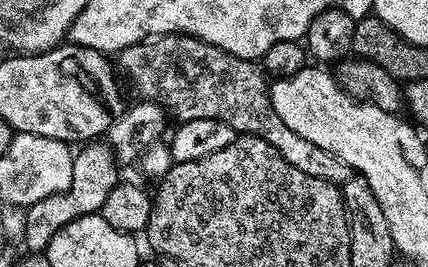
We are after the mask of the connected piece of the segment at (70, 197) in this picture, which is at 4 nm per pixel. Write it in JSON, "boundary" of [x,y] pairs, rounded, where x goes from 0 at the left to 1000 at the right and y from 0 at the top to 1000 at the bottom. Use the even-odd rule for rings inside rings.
{"boundary":[[[199,536],[171,577],[166,625],[166,700],[138,730],[119,730],[110,745],[91,745],[91,760],[65,772],[58,798],[58,918],[68,940],[103,940],[129,895],[129,880],[157,835],[185,820],[206,798],[236,798],[250,760],[250,730],[278,689],[273,663],[276,607],[264,562],[245,536]]]}

